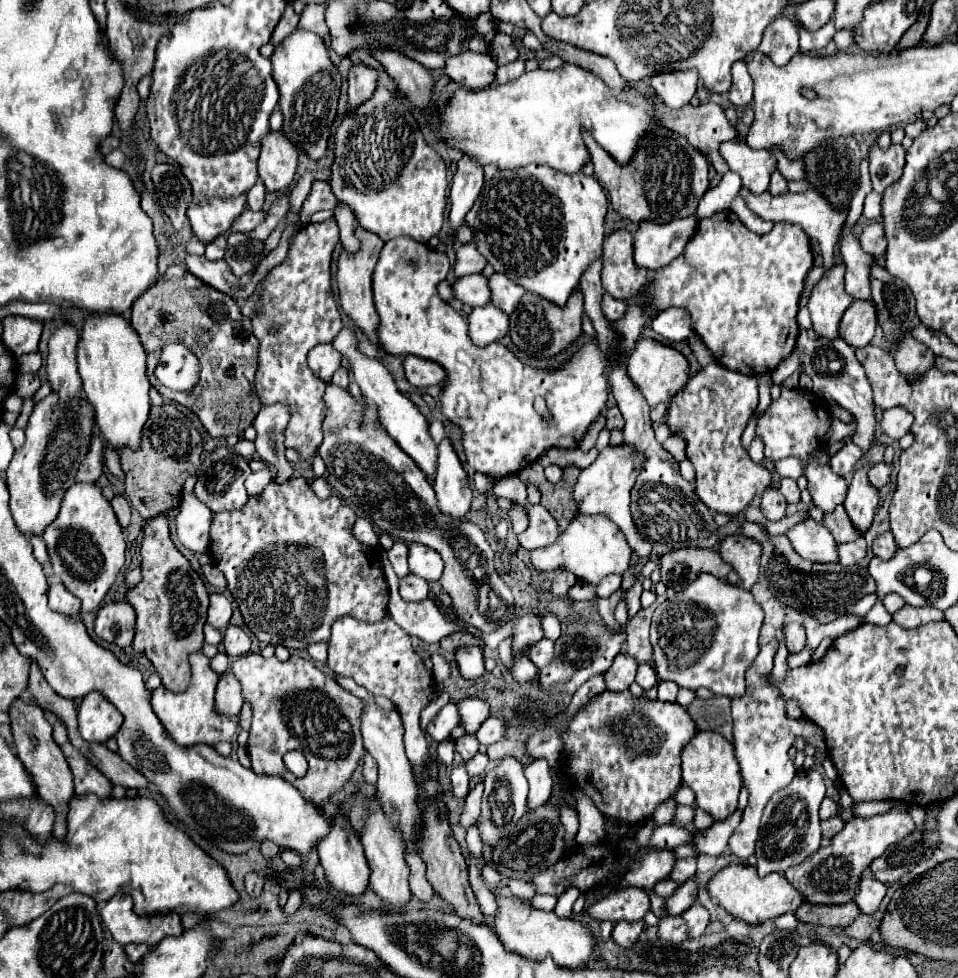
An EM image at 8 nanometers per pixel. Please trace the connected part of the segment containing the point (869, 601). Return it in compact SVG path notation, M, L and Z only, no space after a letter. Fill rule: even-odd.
M872 593L872 595L866 595L866 597L862 597L852 609L850 609L850 613L854 613L854 615L866 615L870 609L872 609L872 605L876 603L876 593Z

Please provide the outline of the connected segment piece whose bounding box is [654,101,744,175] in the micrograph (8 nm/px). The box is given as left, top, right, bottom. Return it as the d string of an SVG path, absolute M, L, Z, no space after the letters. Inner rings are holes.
M656 101L656 103L654 103L654 109L656 109L654 119L660 121L660 125L664 125L664 127L668 127L668 129L684 135L688 141L692 141L690 145L694 145L696 149L700 149L700 151L710 159L710 163L712 163L712 167L716 169L716 173L724 175L724 173L728 171L728 163L724 161L724 157L720 157L718 147L720 147L720 143L724 143L724 141L744 141L744 139L730 127L730 123L726 121L726 117L724 117L724 113L722 113L722 107L718 107L716 103L702 103L702 105L698 105L698 107L686 105L686 109L674 111L674 109L668 109L662 101Z

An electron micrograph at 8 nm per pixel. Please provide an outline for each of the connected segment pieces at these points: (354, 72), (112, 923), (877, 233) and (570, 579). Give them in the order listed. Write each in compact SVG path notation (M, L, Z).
M354 65L348 73L348 109L356 111L362 103L366 103L376 91L376 77L378 73L364 65Z
M118 893L102 909L102 921L120 945L146 943L150 947L158 945L166 935L182 935L182 923L178 913L138 917L132 911L132 897Z
M880 221L870 223L860 235L860 243L862 243L864 251L870 253L870 255L874 255L874 257L884 255L886 253L886 245L888 245L888 239L884 235L884 225Z
M560 569L558 575L552 579L552 591L560 593L560 595L566 595L576 585L576 581L578 579L572 573L568 573L566 569Z

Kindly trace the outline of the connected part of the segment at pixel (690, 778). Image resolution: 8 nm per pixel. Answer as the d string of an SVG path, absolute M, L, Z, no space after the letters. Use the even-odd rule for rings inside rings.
M698 731L682 751L682 781L696 793L696 805L710 813L716 821L734 813L742 787L742 775L740 765L734 757L734 745L720 733Z

